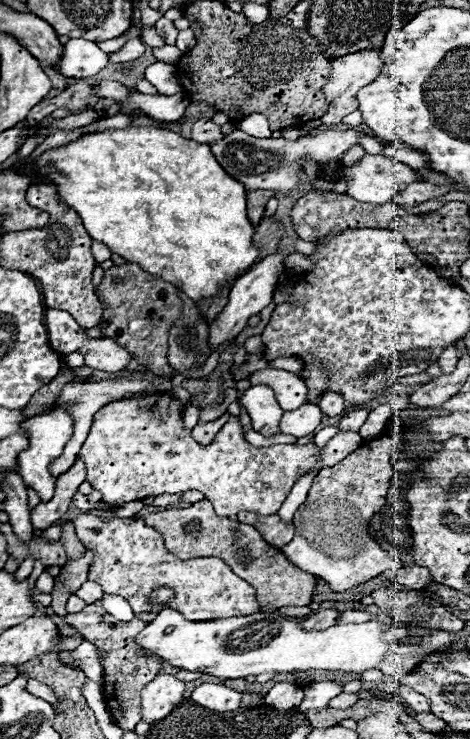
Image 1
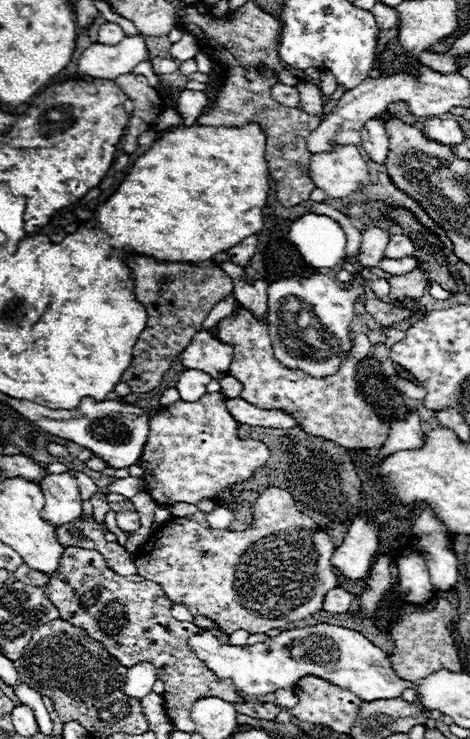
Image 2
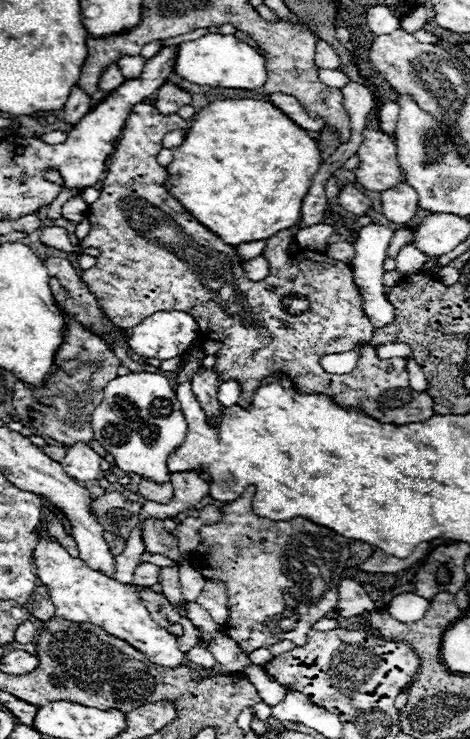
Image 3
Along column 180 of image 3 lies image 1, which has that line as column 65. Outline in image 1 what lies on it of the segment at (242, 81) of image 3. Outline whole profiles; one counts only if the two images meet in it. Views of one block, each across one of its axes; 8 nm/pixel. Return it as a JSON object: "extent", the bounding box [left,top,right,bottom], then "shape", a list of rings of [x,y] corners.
{"extent":[52,38,108,78],"shape":[[[72,38],[64,44],[60,60],[52,66],[66,78],[90,78],[108,64],[108,54],[102,52],[96,42],[84,38]]]}

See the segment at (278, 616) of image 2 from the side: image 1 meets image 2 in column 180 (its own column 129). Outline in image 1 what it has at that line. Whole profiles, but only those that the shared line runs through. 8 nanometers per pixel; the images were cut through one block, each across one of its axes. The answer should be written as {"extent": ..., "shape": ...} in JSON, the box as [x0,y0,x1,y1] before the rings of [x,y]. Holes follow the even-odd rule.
{"extent":[74,514,258,622],"shape":[[[78,514],[74,518],[74,526],[76,526],[76,536],[78,540],[94,552],[94,560],[90,564],[90,572],[88,572],[88,580],[98,582],[104,590],[104,594],[116,594],[128,600],[128,604],[132,606],[134,614],[138,618],[142,618],[144,622],[152,622],[152,618],[156,618],[156,614],[164,608],[172,608],[178,610],[180,614],[184,614],[186,620],[192,622],[206,622],[206,620],[218,620],[218,618],[232,618],[232,616],[250,616],[254,612],[258,612],[258,602],[254,598],[254,588],[242,580],[240,576],[236,576],[228,564],[224,564],[224,560],[220,558],[190,558],[190,560],[180,560],[174,554],[170,554],[164,546],[162,534],[152,530],[152,526],[148,526],[142,518],[100,518],[100,516],[92,516],[92,514]],[[158,588],[172,588],[174,590],[174,598],[170,598],[164,604],[156,604],[152,606],[148,602],[150,592],[158,590]]]}

